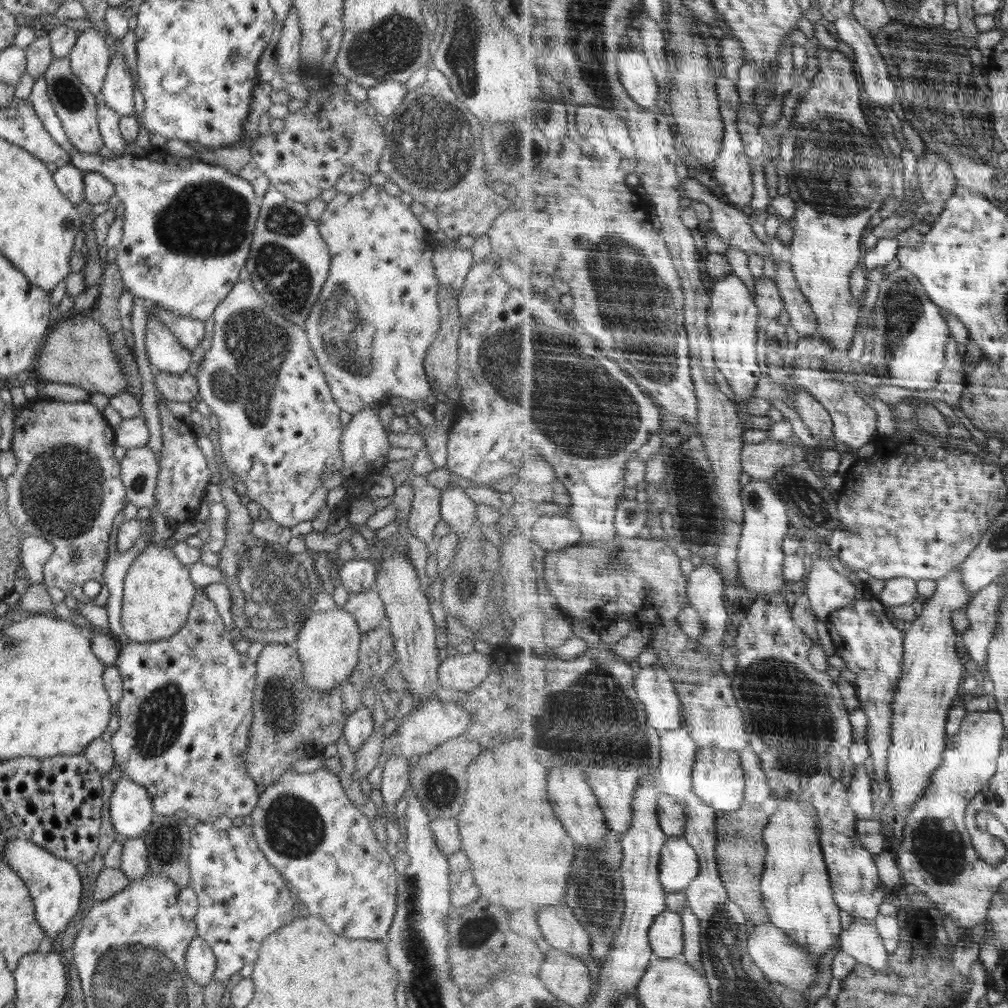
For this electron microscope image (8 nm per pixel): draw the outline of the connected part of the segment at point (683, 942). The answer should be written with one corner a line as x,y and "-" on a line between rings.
666,910
652,926
651,946
654,955
662,959
681,958
687,948
687,938
682,914

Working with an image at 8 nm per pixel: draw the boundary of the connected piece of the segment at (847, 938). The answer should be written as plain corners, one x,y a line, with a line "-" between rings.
856,920
847,931
843,932
841,937
842,950
848,952
859,961
871,967
873,970
885,972
891,966
891,951
887,949
886,943
876,922

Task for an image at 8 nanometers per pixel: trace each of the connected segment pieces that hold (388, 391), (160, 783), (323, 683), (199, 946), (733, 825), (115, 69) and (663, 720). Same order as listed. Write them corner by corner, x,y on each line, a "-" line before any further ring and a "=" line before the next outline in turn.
370,185
366,190
358,194
337,193
337,195
327,203
326,210
322,218
317,221
317,226
321,237
328,245
331,263
329,275
318,295
316,304
310,309
306,317
305,331
316,355
324,378
328,383
330,392
340,410
348,412
350,415
357,414
360,410
369,408
371,404
387,401
390,397
398,396
410,405
418,401
425,401
431,395
430,383
424,370
424,358
428,348
434,344
436,334
440,330
440,305
438,304
438,284
436,269
432,264
432,256
440,252
440,243
434,238
434,234
424,230
421,223
416,219
410,206
405,204
400,197
392,196
384,191
382,185
=
197,588
188,622
170,638
154,640
154,642
134,642
125,640
119,643
118,660
116,666
122,677
124,692
122,701
117,705
119,712
119,728
113,734
110,747
114,751
114,762
124,771
125,778
143,786
152,799
154,815
177,816
192,815
202,823
213,823
218,816
228,816
234,819
249,818
258,802
258,790
256,782
248,776
246,770
246,747
248,747
248,729
252,724
254,712
252,712
252,698
254,697
254,685
257,677
256,663
247,657
246,652
240,653
231,642
231,636
224,628
222,618
216,610
214,602
206,596
204,588
=
342,608
315,611
304,622
296,636
294,648
304,667
306,683
322,693
330,693
334,687
355,676
359,661
360,636
362,632
356,617
=
202,938
192,940
186,950
185,966
191,980
205,987
210,981
215,980
217,975
217,959
210,947
=
747,801
739,811
734,813
718,811
717,860
720,874
729,890
729,898
740,904
749,921
754,922
755,926
771,923
771,914
765,906
763,894
763,876
767,869
768,856
768,844
764,831
771,820
772,814
=
113,52
108,62
104,87
101,91
102,100
116,114
134,116
134,79
126,61
120,52
=
660,664
641,669
636,688
647,707
650,724
659,731
678,730
683,726
683,704
676,680
668,668

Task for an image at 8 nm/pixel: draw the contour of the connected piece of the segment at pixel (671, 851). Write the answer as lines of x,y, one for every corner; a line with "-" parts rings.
671,837
664,847
661,878
668,893
687,890
701,871
698,851
684,837

